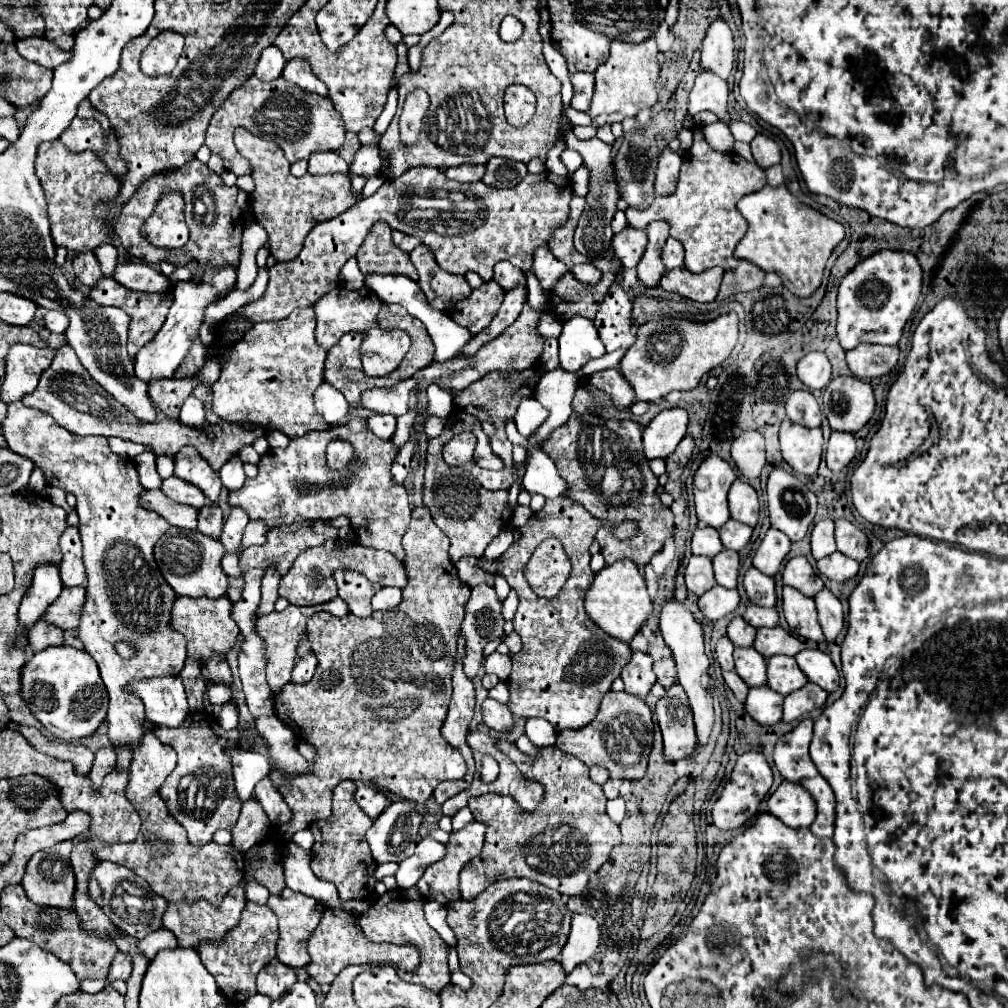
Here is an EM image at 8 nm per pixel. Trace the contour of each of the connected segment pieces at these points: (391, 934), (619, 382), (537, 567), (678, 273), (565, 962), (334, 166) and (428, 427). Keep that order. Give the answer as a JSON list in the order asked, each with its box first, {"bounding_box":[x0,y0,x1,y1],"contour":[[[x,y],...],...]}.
[{"bounding_box":[360,887,450,993],"contour":[[[418,887],[412,889],[392,889],[386,891],[382,897],[378,897],[372,907],[368,909],[368,915],[360,917],[360,927],[364,935],[370,941],[390,941],[390,943],[412,943],[420,949],[422,963],[414,973],[402,973],[404,981],[424,985],[436,993],[440,993],[450,983],[450,971],[448,971],[448,945],[444,939],[426,923],[424,919],[424,905],[426,897],[418,891]]]},{"bounding_box":[588,369,634,409],"contour":[[[604,369],[588,375],[588,383],[596,389],[606,391],[612,397],[612,403],[618,409],[626,409],[634,401],[634,391],[630,383],[624,379],[624,375],[618,369]]]},{"bounding_box":[524,539,570,599],"contour":[[[546,539],[530,557],[524,575],[538,597],[552,599],[570,575],[570,561],[558,539]]]},{"bounding_box":[660,267,724,303],"contour":[[[676,267],[664,273],[660,285],[666,291],[674,291],[682,297],[706,303],[716,299],[722,275],[724,275],[722,267],[712,267],[704,273],[692,273],[686,267]]]},{"bounding_box":[560,913,600,973],"contour":[[[576,913],[572,915],[572,931],[568,943],[560,953],[560,963],[570,973],[576,965],[588,961],[600,945],[600,929],[592,915]]]},{"bounding_box":[308,151,350,175],"contour":[[[334,151],[328,153],[320,153],[320,155],[312,155],[312,159],[308,159],[308,173],[310,175],[334,175],[334,173],[350,173],[348,163]]]},{"bounding_box":[424,415,446,439],"contour":[[[432,415],[432,417],[426,421],[426,425],[424,425],[424,431],[426,431],[428,439],[438,437],[440,431],[444,429],[444,423],[446,423],[446,417],[436,417],[436,415]]]}]

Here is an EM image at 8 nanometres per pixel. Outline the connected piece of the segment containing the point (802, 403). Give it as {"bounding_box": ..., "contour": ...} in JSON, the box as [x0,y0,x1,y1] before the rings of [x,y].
{"bounding_box":[786,391,822,427],"contour":[[[794,391],[786,401],[786,415],[804,427],[820,427],[822,421],[818,401],[810,391]]]}

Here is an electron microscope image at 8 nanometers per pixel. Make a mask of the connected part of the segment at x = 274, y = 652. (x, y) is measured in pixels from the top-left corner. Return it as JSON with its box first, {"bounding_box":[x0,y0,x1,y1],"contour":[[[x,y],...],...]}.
{"bounding_box":[256,597,350,693],"contour":[[[336,597],[328,603],[322,603],[322,605],[314,605],[314,607],[296,607],[296,605],[288,605],[284,611],[272,611],[270,615],[262,615],[256,619],[256,629],[260,631],[262,639],[266,641],[268,645],[268,651],[266,651],[266,659],[268,659],[268,667],[266,667],[266,679],[268,679],[268,685],[270,689],[276,693],[280,691],[286,683],[290,683],[290,671],[294,667],[294,659],[296,659],[296,649],[298,649],[298,643],[304,635],[304,629],[306,629],[306,621],[308,617],[312,617],[314,613],[318,611],[330,611],[332,615],[336,617],[344,617],[350,613],[348,605],[344,603],[344,599]]]}

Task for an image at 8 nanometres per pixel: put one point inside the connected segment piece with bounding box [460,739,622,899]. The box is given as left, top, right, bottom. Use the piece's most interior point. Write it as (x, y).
(570, 835)

